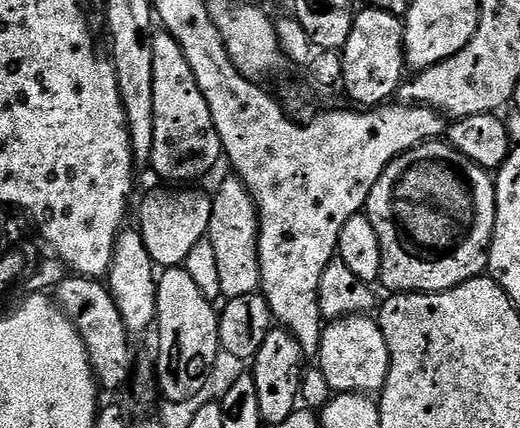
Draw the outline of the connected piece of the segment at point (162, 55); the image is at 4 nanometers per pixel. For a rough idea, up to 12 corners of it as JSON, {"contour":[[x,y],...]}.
{"contour":[[153,39],[154,145],[164,183],[196,183],[222,150],[182,47]]}

